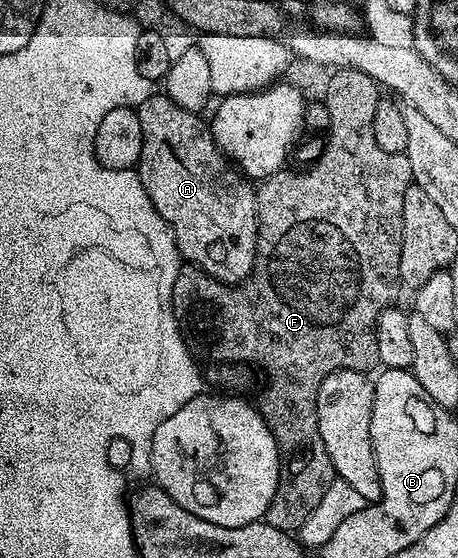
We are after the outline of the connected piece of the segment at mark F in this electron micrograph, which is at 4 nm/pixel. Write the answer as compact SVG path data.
M335 69L326 86L324 101L330 109L330 128L326 140L326 147L320 156L320 160L309 168L283 168L277 170L270 178L261 179L257 187L258 196L258 251L254 261L254 270L245 282L237 286L229 286L215 278L210 278L199 266L183 265L176 276L176 284L172 288L172 304L174 315L183 335L188 336L189 341L195 347L207 350L216 361L221 364L243 364L242 362L259 362L266 373L266 391L262 399L257 399L256 407L262 413L262 418L268 424L268 428L278 441L278 453L282 456L282 471L278 477L276 496L272 496L272 504L268 504L265 521L272 524L272 528L297 532L312 516L316 504L324 500L324 492L334 482L336 477L334 465L324 448L324 440L320 440L320 428L312 430L312 424L318 424L316 404L320 384L332 372L337 370L355 369L358 362L378 362L378 348L376 346L376 327L378 317L384 311L391 309L394 293L400 290L398 269L400 268L400 252L402 251L402 221L404 220L404 192L412 185L412 168L408 164L405 154L393 154L384 152L380 144L376 144L376 136L372 136L372 119L376 116L376 104L380 100L380 87L377 82L359 70Z

